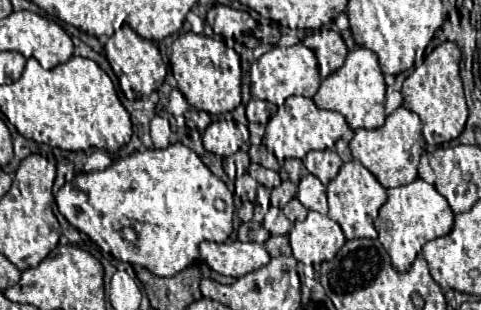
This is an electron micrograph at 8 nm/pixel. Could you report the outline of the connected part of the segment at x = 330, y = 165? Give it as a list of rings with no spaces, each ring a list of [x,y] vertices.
[[[324,149],[324,151],[310,151],[306,157],[304,157],[304,165],[306,169],[316,175],[324,185],[328,185],[336,175],[338,175],[338,169],[342,165],[342,159],[338,157],[338,153],[330,151],[330,149]]]

